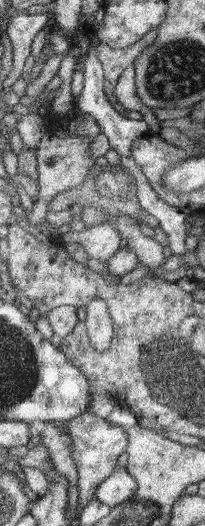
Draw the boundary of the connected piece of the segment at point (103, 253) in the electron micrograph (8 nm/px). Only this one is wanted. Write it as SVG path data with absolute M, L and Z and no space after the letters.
M104 222L80 232L71 230L60 234L58 239L66 242L78 242L85 248L89 258L107 263L109 258L113 257L115 252L121 248L122 238L110 223Z

